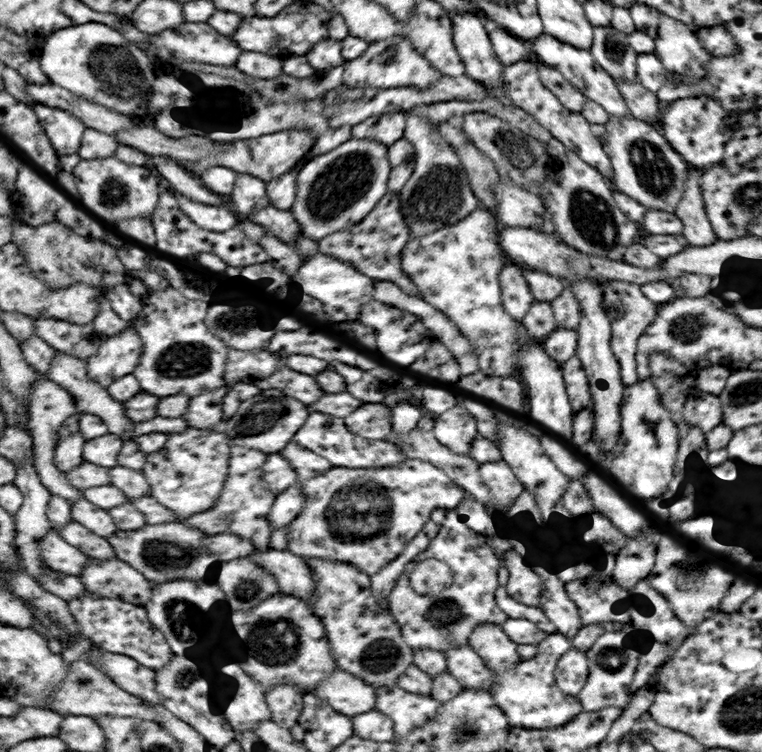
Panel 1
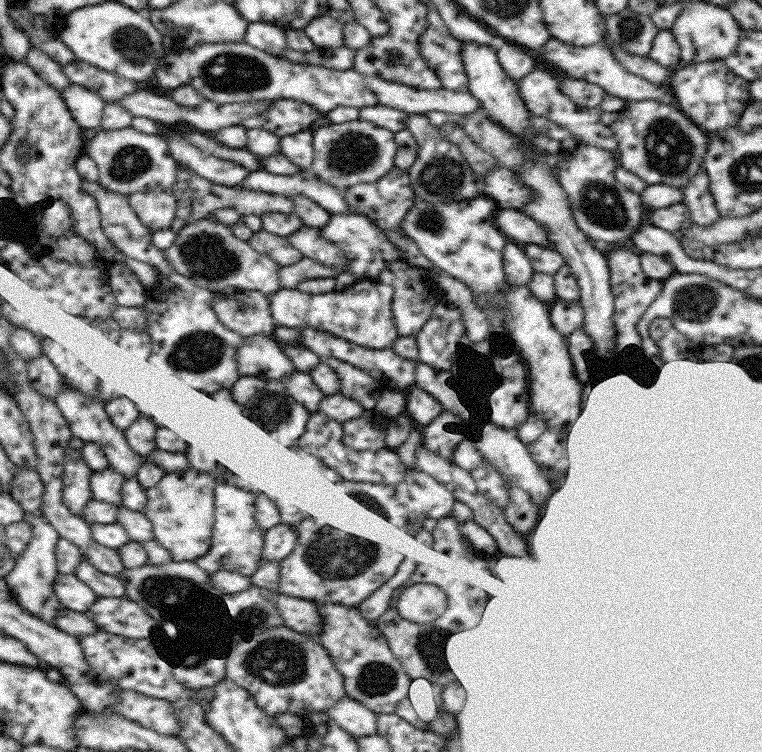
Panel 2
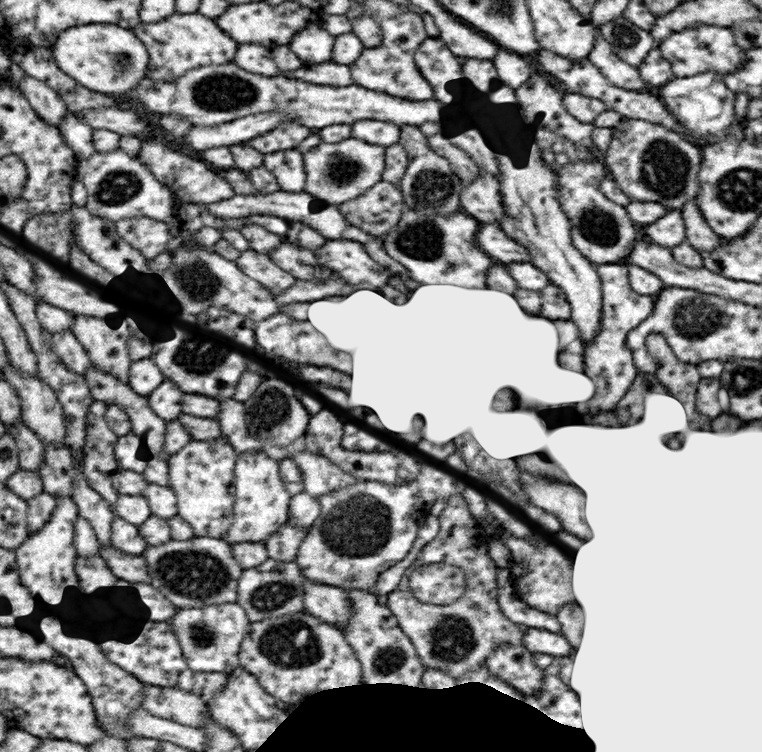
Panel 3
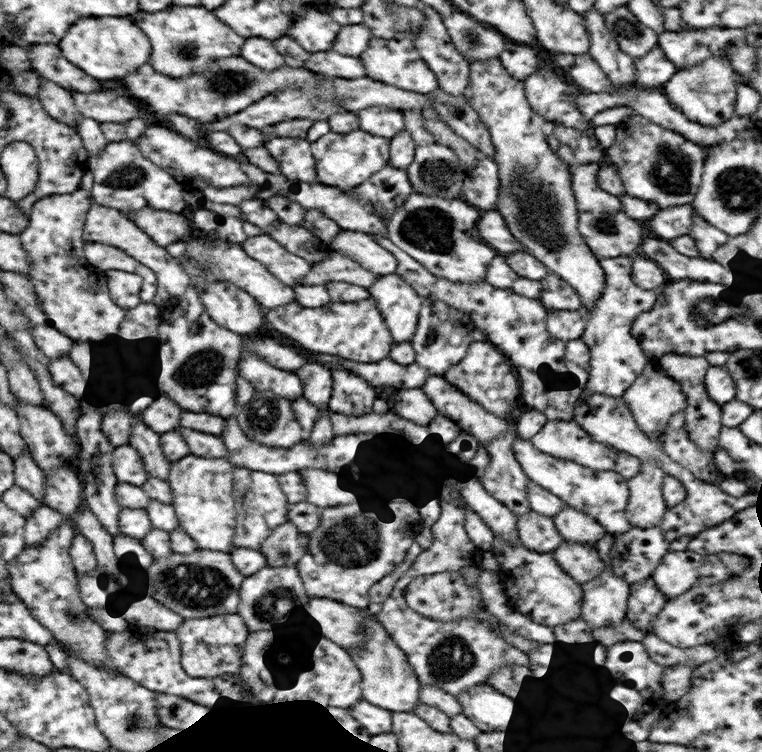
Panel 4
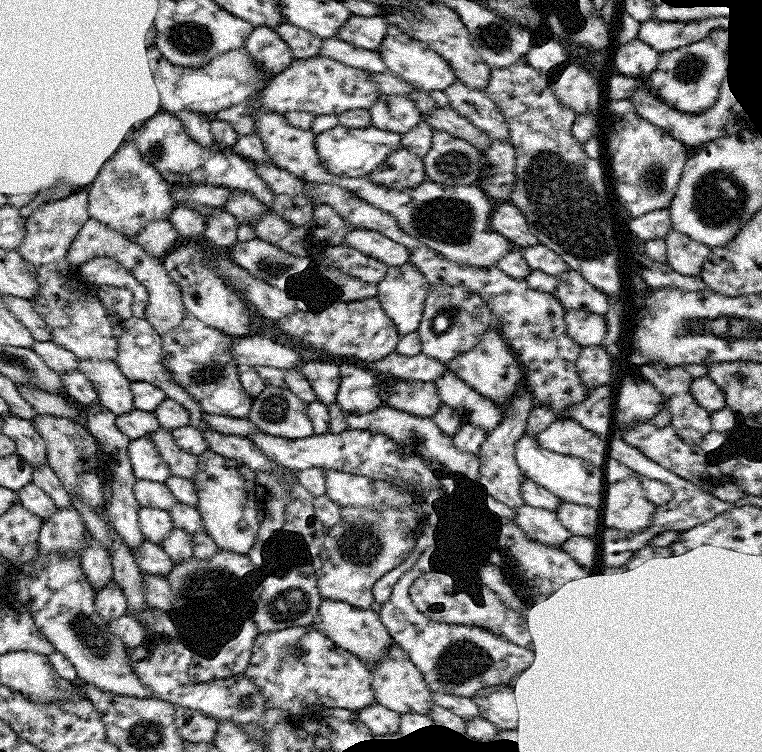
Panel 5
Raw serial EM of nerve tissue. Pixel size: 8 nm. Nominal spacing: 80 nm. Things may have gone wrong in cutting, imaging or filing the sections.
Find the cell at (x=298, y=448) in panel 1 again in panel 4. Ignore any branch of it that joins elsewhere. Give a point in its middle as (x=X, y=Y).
(x=324, y=489)

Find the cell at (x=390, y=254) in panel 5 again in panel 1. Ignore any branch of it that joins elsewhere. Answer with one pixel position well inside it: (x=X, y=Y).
(x=345, y=294)

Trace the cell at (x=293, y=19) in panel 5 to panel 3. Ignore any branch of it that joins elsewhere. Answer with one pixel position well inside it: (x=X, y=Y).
(x=313, y=45)

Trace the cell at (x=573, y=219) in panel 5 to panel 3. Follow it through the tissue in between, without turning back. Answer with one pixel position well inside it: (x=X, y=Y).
(x=533, y=217)

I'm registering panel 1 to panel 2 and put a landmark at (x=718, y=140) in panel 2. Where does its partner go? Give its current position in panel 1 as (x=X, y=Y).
(x=708, y=169)

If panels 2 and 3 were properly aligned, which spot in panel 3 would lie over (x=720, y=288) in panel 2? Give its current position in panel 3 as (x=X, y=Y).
(x=712, y=303)

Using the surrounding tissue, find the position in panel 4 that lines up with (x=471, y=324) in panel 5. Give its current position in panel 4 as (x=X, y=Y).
(x=461, y=333)

